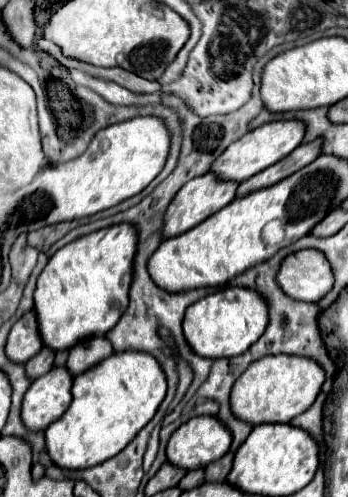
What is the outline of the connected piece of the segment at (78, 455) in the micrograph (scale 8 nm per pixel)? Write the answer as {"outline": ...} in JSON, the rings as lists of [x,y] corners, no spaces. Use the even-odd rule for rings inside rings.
{"outline":[[[125,350],[111,354],[103,362],[95,364],[91,370],[85,370],[83,374],[75,376],[73,402],[69,410],[45,430],[51,460],[59,468],[71,468],[71,470],[89,468],[109,460],[111,456],[121,452],[137,436],[137,432],[155,416],[165,394],[167,394],[167,378],[155,356],[141,350]]]}

